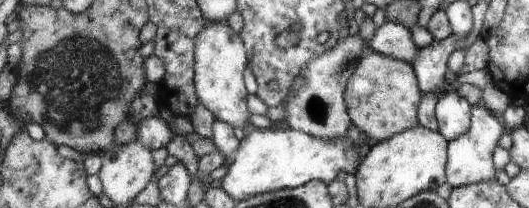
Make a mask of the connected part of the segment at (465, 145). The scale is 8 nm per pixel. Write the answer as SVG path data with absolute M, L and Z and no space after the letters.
M483 104L471 106L471 125L465 135L449 141L449 161L446 165L446 181L453 188L496 179L492 155L500 137L507 131L505 124L498 120Z

